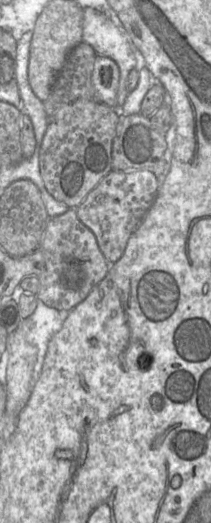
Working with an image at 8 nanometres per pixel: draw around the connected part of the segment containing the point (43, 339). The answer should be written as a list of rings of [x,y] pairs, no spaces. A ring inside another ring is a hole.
[[[37,300],[35,311],[22,319],[19,326],[23,328],[23,335],[37,347],[37,362],[35,371],[40,375],[50,339],[62,328],[69,315],[67,310],[56,310]]]

